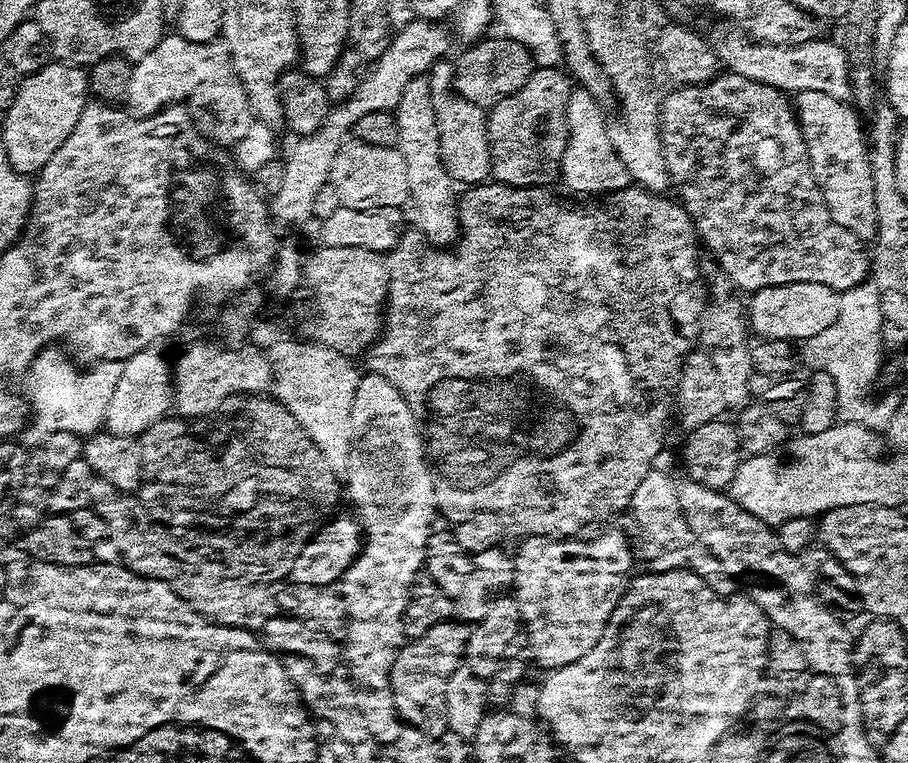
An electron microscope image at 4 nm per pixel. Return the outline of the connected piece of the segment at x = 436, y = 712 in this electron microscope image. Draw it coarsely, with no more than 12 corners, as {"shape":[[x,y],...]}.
{"shape":[[439,624],[397,651],[391,707],[429,738],[448,732],[446,682],[469,629]]}

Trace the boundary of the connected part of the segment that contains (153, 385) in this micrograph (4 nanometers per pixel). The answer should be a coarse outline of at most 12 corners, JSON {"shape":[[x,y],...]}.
{"shape":[[123,361],[103,427],[139,437],[174,404],[170,364]]}

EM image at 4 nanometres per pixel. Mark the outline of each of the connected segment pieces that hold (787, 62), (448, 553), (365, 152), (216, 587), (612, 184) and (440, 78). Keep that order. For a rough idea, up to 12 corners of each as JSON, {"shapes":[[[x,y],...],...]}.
{"shapes":[[[711,37],[727,71],[785,94],[852,100],[848,53],[817,38]],[[428,537],[426,572],[461,621],[479,622],[513,583],[500,548],[464,552]],[[342,143],[329,181],[343,207],[409,199],[397,149]],[[102,477],[90,506],[125,568],[227,628],[343,633],[335,587],[230,574]],[[577,87],[568,103],[562,184],[611,194],[630,177],[601,101]],[[454,64],[426,77],[440,154],[464,186],[492,176],[485,109],[456,92]]]}

